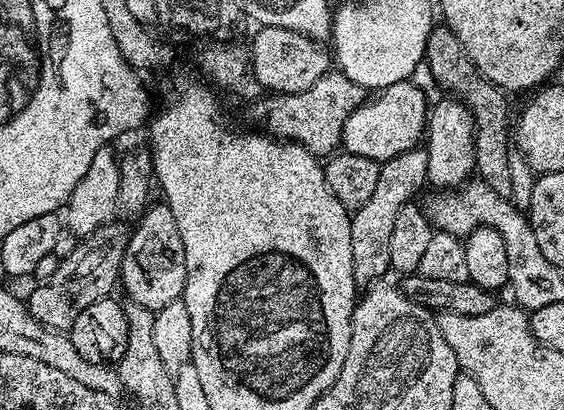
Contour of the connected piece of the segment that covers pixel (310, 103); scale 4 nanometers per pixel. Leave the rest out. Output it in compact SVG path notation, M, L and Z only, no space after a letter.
M329 70L325 76L318 78L318 82L314 82L314 86L310 86L310 90L302 90L298 94L281 92L261 95L253 103L257 104L249 110L248 116L254 123L261 124L256 126L263 129L267 135L275 136L277 140L301 144L306 151L317 158L328 158L341 147L340 139L346 118L350 118L350 114L354 114L354 110L358 110L358 106L364 103L365 99L366 90L358 82L352 82L342 71Z

